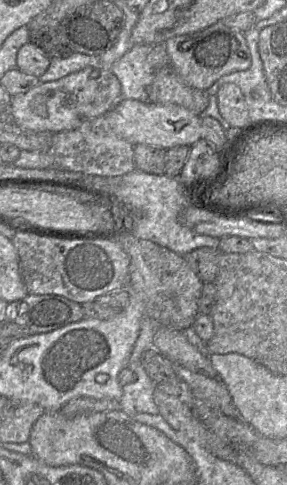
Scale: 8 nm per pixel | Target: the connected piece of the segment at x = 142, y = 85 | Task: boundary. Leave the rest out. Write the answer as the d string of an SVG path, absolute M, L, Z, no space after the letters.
M135 44L110 68L121 84L120 101L135 99L149 102L146 87L153 82L156 71L147 61L152 48L150 44Z

